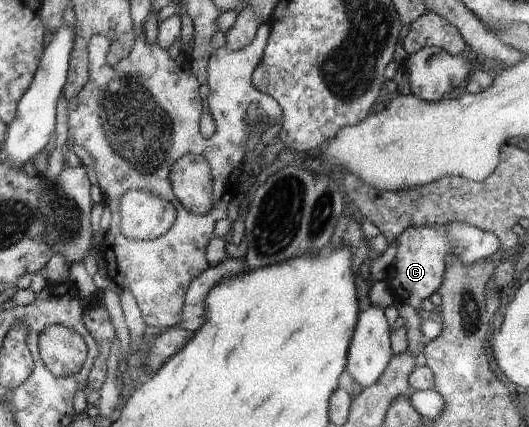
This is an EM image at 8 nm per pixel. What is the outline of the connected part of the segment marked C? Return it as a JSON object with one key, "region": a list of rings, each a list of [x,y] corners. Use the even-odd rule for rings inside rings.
{"region":[[[453,223],[444,227],[411,227],[398,241],[398,253],[388,268],[389,287],[396,299],[404,300],[417,312],[422,309],[421,302],[436,293],[442,285],[447,260],[456,255],[464,263],[474,263],[488,259],[500,250],[499,241],[492,232],[480,231],[478,228]]]}

